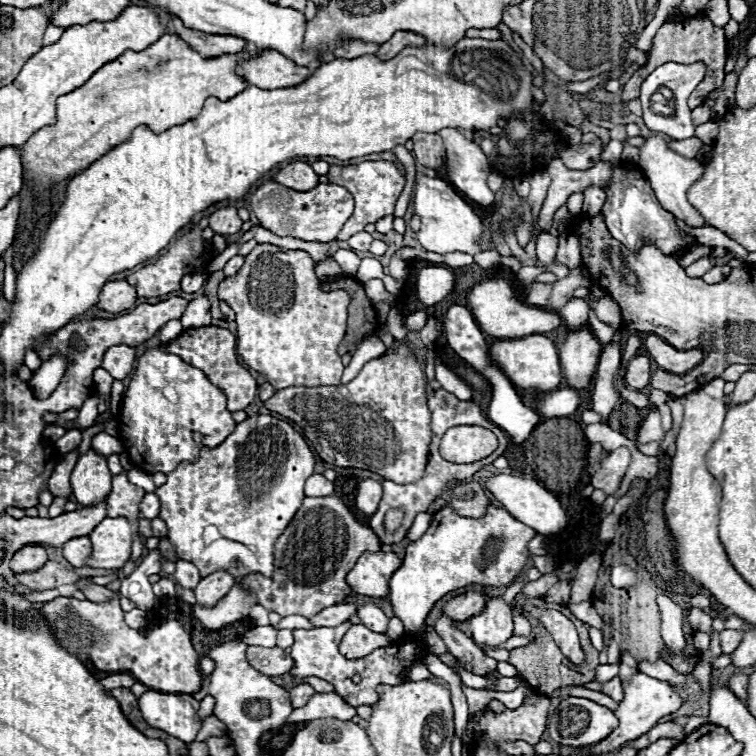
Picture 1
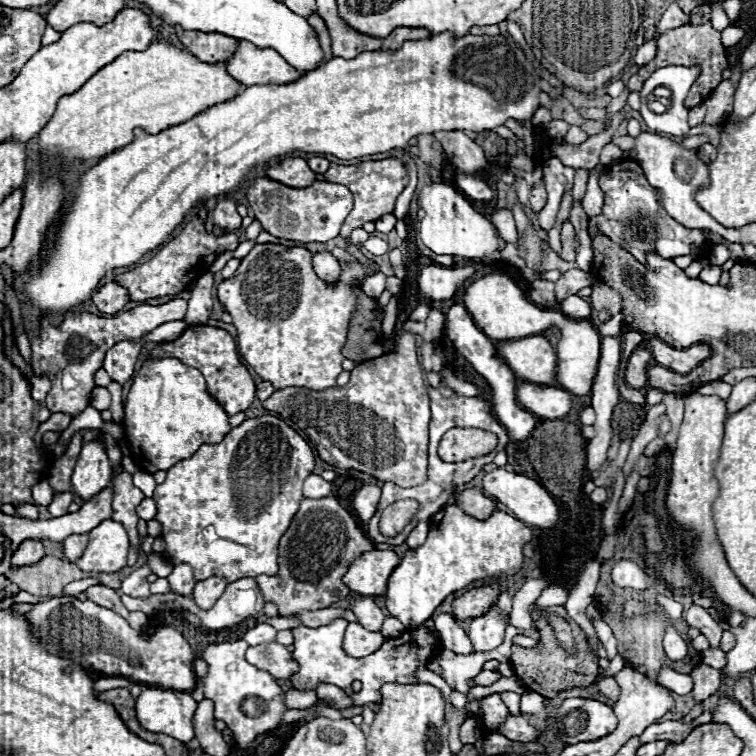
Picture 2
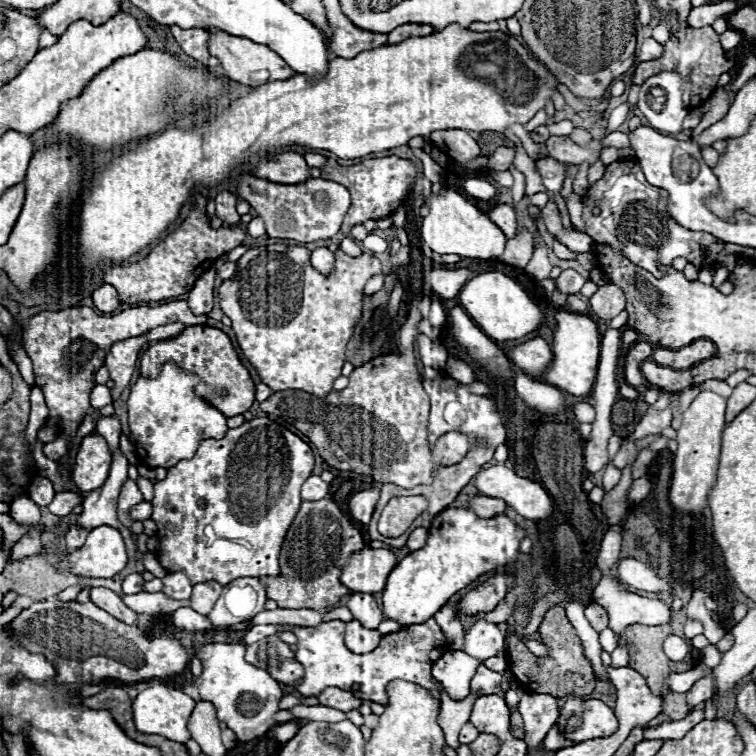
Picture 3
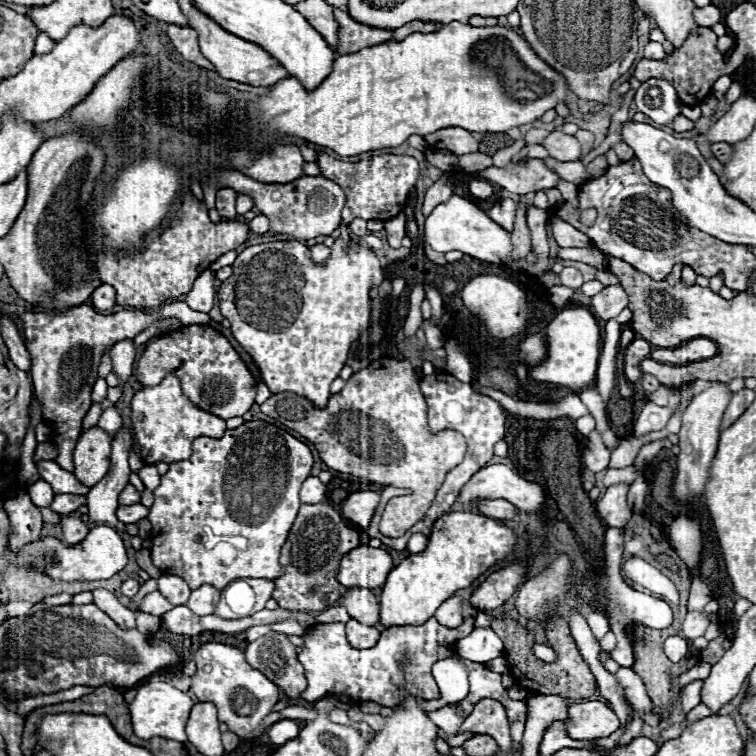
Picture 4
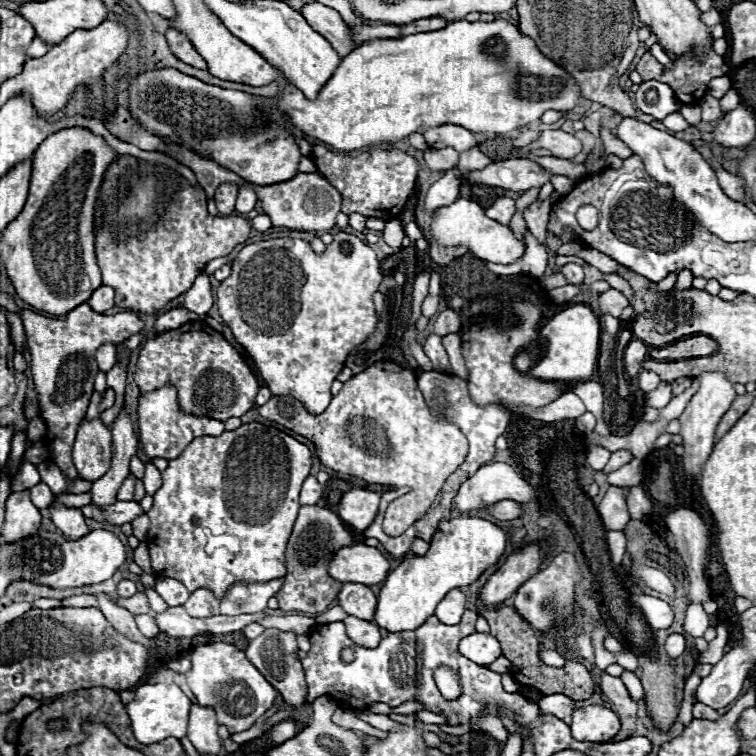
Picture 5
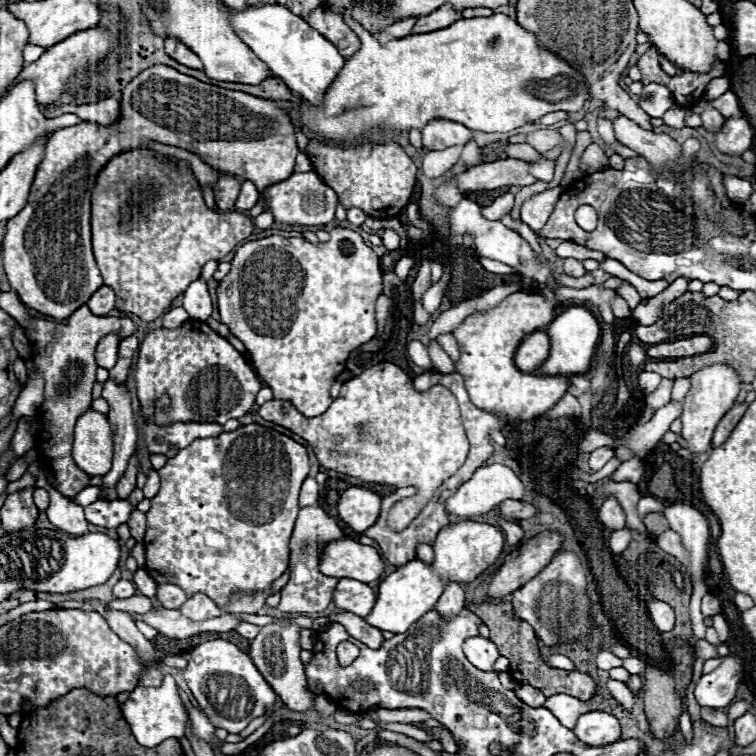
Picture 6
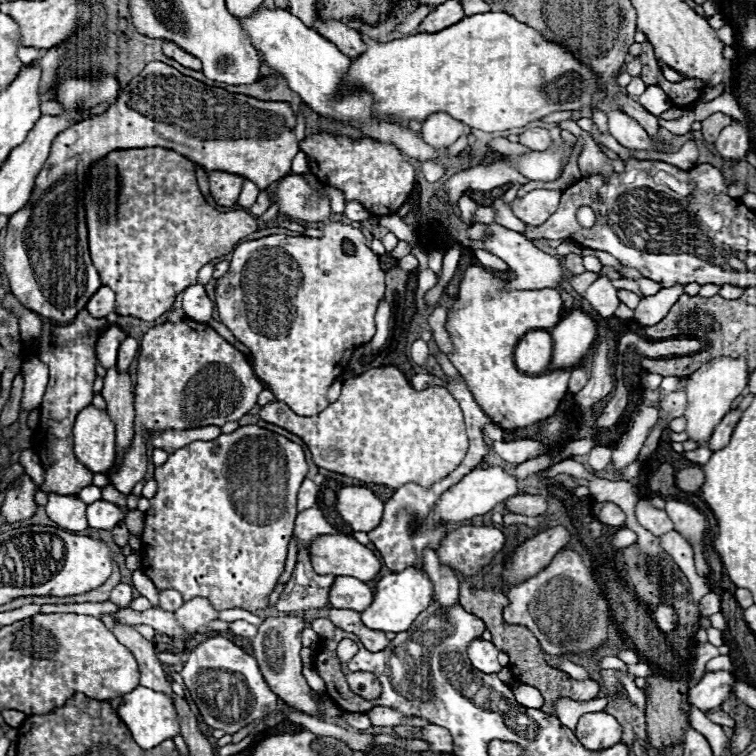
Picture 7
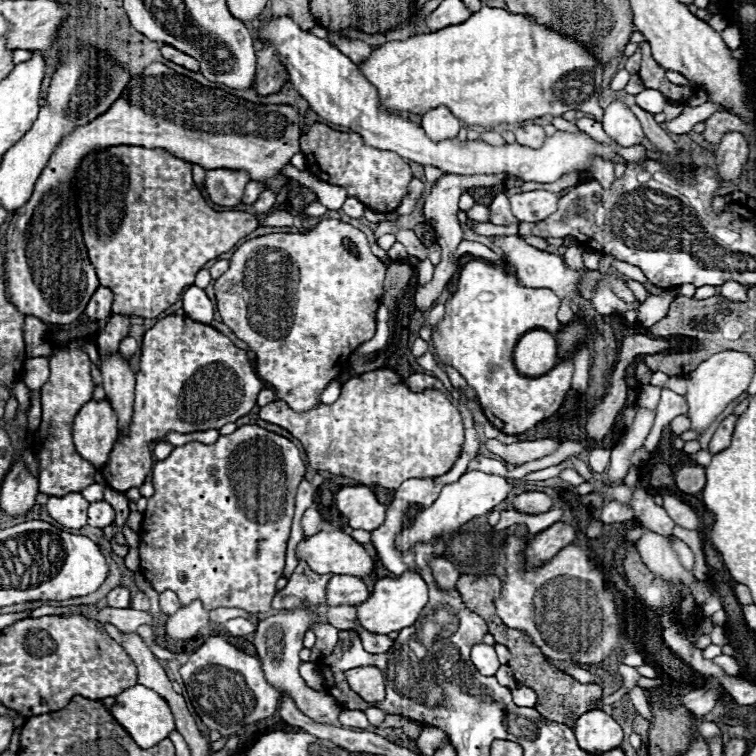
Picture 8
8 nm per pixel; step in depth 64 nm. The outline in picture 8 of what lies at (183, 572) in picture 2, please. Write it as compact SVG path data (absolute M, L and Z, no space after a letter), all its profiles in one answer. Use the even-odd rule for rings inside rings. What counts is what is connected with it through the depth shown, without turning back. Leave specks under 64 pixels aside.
M166 590L166 592L160 594L160 608L162 608L164 614L172 614L172 612L176 612L180 606L182 606L182 604L180 604L176 592Z

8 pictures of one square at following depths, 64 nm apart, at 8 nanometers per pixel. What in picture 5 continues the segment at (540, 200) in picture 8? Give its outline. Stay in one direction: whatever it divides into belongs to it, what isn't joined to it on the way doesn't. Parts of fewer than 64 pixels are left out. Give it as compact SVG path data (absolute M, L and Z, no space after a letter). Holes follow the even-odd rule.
M544 200L542 204L540 202L534 202L526 208L524 212L524 220L528 224L528 230L532 232L532 236L542 244L546 246L546 226L548 226L548 218L550 218L550 210L552 210L552 200Z

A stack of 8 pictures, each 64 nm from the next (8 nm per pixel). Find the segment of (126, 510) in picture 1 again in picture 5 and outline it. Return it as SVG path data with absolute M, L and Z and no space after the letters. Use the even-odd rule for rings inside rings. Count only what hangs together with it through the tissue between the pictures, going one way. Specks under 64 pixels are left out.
M132 474L124 480L122 488L118 490L118 500L124 500L124 502L134 500L134 476Z

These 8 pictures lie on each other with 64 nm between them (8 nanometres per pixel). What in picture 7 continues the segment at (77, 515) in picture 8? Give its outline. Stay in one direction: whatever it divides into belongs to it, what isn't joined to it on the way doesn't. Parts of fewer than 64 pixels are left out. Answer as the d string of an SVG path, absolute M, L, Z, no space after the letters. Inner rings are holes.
M50 492L46 514L52 522L68 532L82 532L88 528L86 522L86 504L78 496L60 496Z

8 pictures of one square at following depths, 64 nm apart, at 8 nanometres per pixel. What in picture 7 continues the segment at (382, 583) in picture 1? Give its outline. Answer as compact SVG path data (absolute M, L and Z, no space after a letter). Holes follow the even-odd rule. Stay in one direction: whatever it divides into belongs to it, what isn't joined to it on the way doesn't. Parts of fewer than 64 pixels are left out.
M344 534L318 536L312 542L310 556L318 574L354 576L362 582L374 580L382 568L380 560L370 548Z

